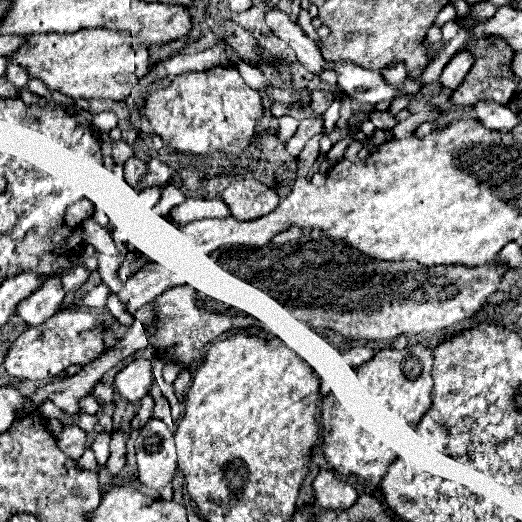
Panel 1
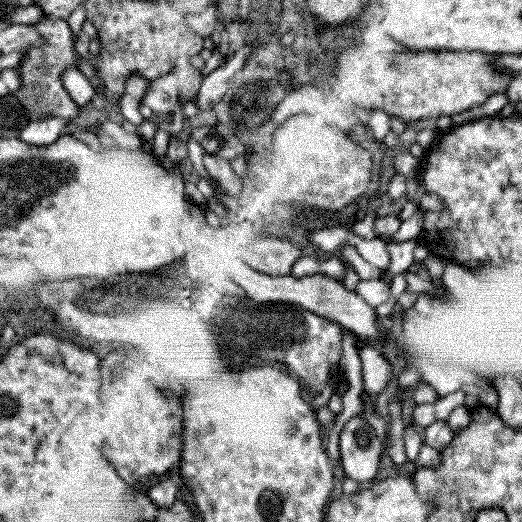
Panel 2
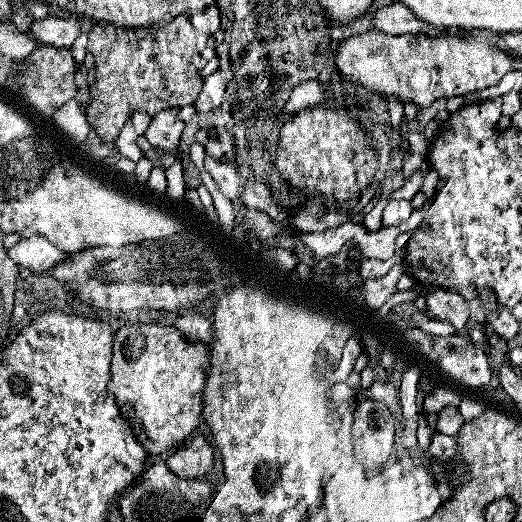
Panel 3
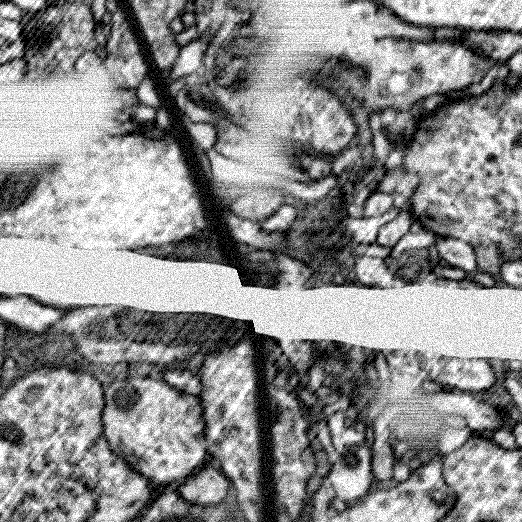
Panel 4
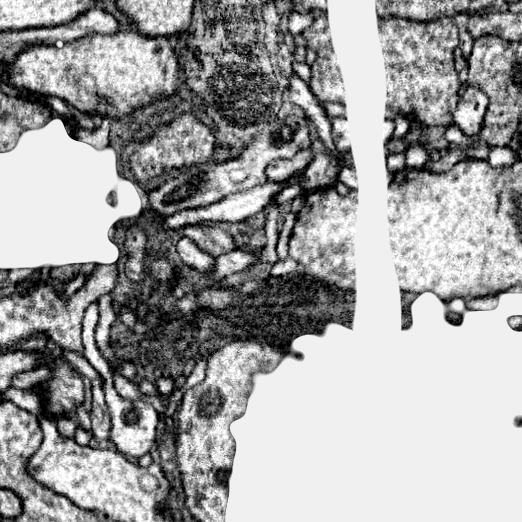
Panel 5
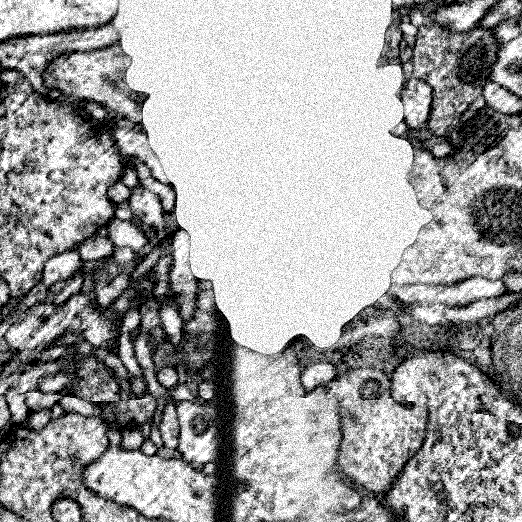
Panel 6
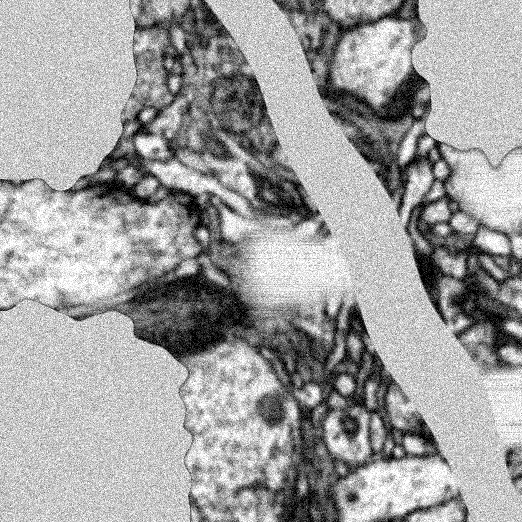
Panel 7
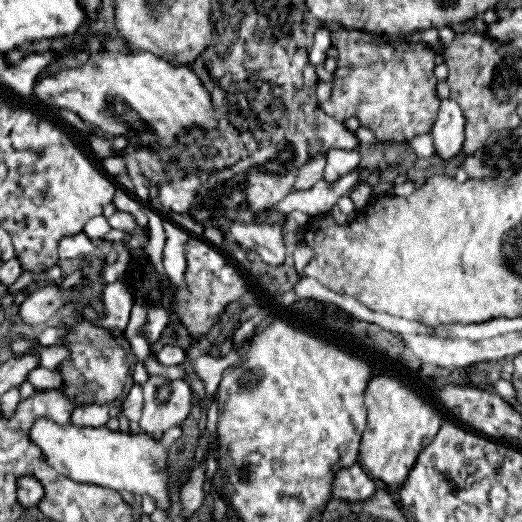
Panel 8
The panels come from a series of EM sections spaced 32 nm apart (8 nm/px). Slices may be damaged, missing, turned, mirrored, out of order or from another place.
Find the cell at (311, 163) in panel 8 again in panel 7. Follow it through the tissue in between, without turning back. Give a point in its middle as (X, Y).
(192, 161)

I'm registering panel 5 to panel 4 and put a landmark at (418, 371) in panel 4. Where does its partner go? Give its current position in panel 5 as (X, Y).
(53, 322)

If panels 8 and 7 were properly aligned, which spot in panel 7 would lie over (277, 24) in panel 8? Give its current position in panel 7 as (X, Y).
(214, 23)

